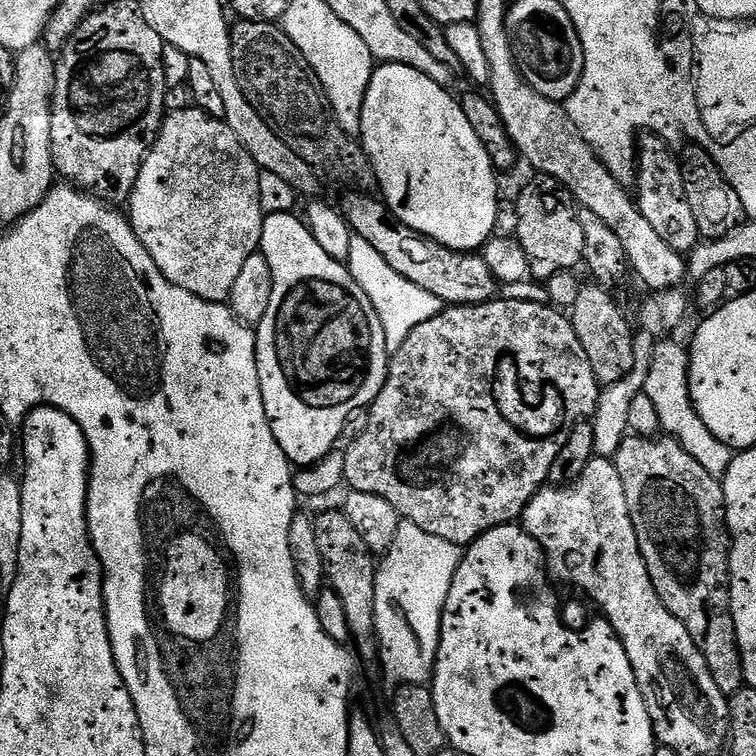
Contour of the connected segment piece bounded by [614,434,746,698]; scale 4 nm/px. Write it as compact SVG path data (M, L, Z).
M635 434L625 436L622 446L618 446L614 463L626 490L630 518L638 534L638 546L646 562L646 570L650 570L654 590L658 598L662 598L666 610L670 610L670 614L674 614L674 618L686 626L690 638L694 638L698 650L706 658L706 666L710 666L710 674L714 674L718 690L730 698L745 687L746 681L728 586L730 537L724 509L724 486L717 477L706 474L706 470L702 470L702 466L690 458L678 441L660 439Z

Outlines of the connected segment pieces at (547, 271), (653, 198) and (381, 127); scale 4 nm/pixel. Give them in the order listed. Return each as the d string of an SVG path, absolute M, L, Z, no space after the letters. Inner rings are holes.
M533 175L533 180L515 197L518 210L518 228L515 239L528 255L532 276L537 281L548 282L551 276L559 274L563 268L581 267L584 258L586 237L582 235L580 208L571 190L564 188L553 176Z
M644 132L638 140L638 171L634 181L640 187L638 203L640 213L658 230L662 240L681 254L690 254L702 237L698 230L698 222L694 222L694 214L690 210L690 202L684 189L684 170L681 161L671 152L669 141L655 132Z
M380 64L373 71L372 81L366 90L366 102L362 106L362 122L360 123L359 139L363 143L365 154L372 161L372 169L376 172L376 184L378 188L384 191L382 193L384 203L390 206L390 210L403 224L410 226L415 232L420 233L421 236L426 236L430 240L436 240L447 248L453 248L455 252L476 252L477 250L483 249L484 245L492 239L494 233L497 231L498 217L502 212L502 194L496 189L498 170L492 164L492 159L486 150L486 146L482 146L482 142L478 138L474 126L460 108L457 97L455 95L452 97L452 95L453 93L449 89L438 86L438 82L426 78L426 74L422 74L410 66Z

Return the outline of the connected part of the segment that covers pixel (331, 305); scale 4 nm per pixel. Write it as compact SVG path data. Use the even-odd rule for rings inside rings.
M292 212L265 215L260 252L266 262L270 262L270 272L274 274L270 310L266 310L266 318L262 318L255 329L262 400L274 438L293 465L316 464L337 447L350 413L373 404L388 381L390 351L386 334L377 310L351 276L347 263L330 258L330 254L318 246L318 238L314 238L301 217L299 220Z

